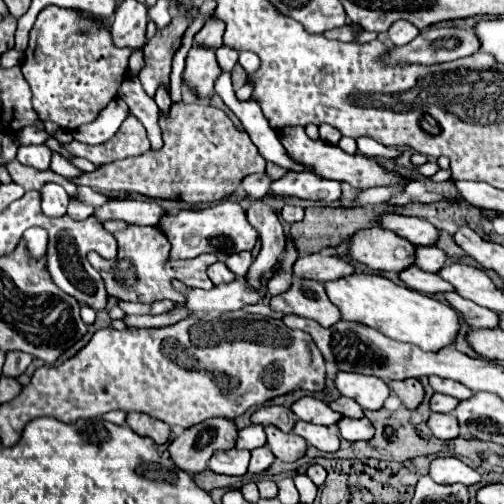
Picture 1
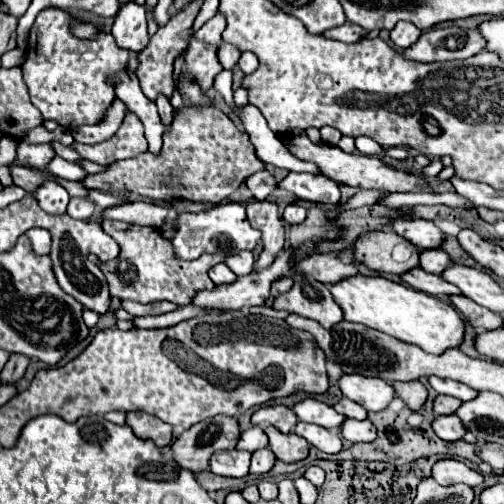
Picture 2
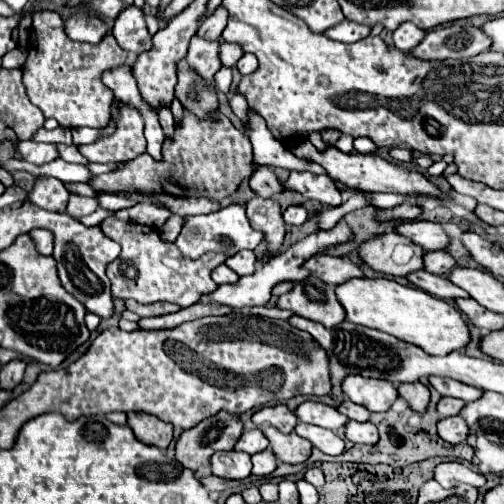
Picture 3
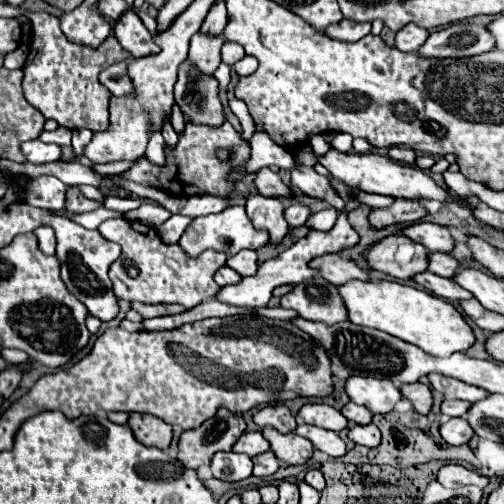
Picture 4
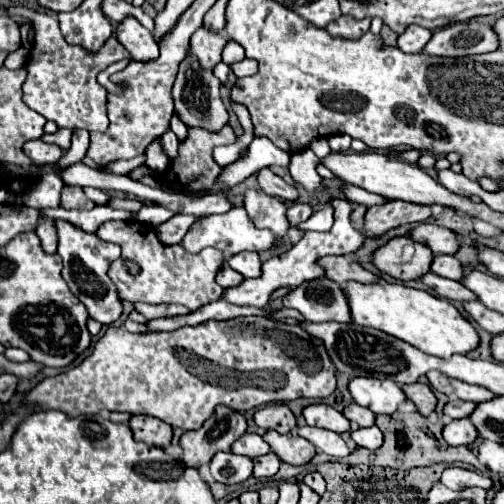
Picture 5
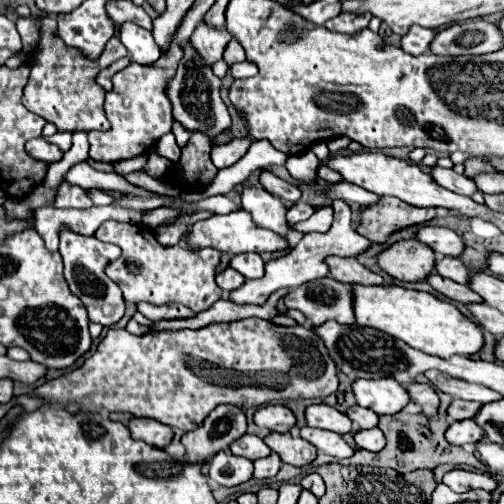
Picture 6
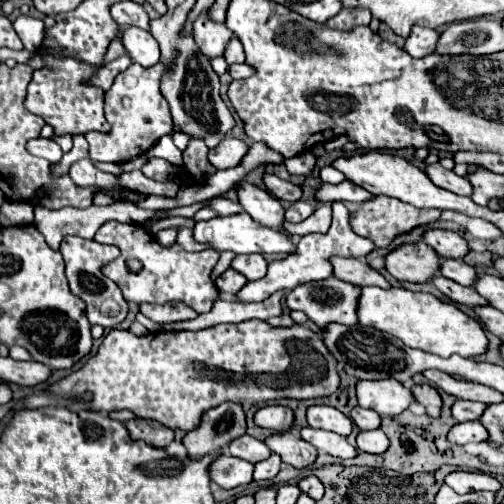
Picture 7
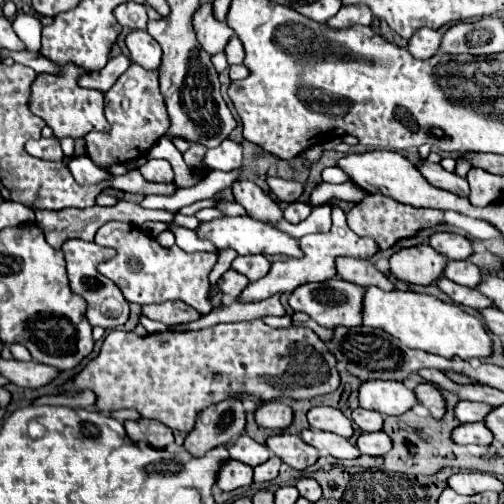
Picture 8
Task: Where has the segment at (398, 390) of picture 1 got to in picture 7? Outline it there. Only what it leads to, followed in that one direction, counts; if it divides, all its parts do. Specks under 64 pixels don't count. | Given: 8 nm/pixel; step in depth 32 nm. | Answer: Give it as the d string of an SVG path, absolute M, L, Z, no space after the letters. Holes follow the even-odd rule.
M418 384L412 388L412 394L416 398L416 402L420 402L426 410L428 410L428 416L436 418L440 416L442 412L442 398L438 394L438 390L430 384Z

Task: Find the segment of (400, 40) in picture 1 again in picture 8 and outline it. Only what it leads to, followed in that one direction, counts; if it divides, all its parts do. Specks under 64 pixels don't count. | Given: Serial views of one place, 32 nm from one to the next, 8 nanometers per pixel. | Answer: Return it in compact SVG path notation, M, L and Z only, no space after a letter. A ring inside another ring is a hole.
M422 28L422 30L418 30L418 32L410 38L408 50L412 52L414 58L430 58L432 54L438 54L438 50L440 50L440 40L442 40L442 32L440 32L440 30Z

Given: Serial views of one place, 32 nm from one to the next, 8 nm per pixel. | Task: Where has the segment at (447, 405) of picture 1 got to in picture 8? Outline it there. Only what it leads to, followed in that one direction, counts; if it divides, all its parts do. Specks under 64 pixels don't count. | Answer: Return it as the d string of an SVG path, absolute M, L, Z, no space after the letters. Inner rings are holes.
M460 400L458 406L456 406L456 418L460 422L484 422L484 416L492 410L490 404L480 404L480 402L466 402L466 400Z

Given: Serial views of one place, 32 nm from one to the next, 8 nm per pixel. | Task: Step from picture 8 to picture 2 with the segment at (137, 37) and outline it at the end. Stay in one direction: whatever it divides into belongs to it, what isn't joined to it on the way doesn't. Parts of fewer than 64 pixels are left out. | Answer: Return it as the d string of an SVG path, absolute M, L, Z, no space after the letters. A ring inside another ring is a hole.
M136 2L122 4L120 12L114 18L112 36L120 48L130 52L142 52L148 46L148 32L146 32L146 10Z

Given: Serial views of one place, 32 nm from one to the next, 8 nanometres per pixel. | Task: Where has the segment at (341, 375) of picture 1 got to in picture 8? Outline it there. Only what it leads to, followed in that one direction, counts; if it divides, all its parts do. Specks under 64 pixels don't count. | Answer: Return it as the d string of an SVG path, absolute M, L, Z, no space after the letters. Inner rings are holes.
M372 380L360 386L360 406L376 410L384 416L400 416L418 402L414 390L408 390L402 382Z

